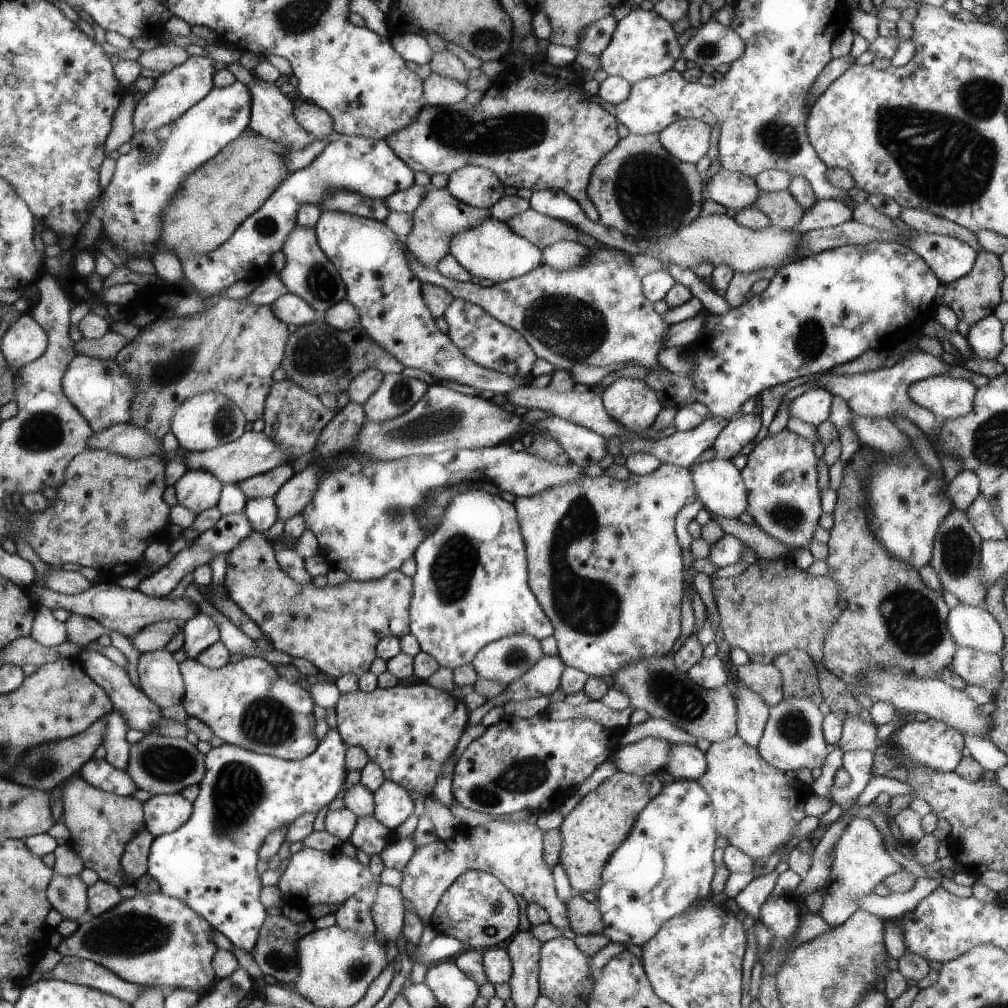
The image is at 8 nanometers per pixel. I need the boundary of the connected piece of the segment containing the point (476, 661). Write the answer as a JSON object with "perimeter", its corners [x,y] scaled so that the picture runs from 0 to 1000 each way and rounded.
{"perimeter":[[[503,630],[483,638],[466,657],[476,674],[504,680],[539,651],[536,635],[527,630]]]}

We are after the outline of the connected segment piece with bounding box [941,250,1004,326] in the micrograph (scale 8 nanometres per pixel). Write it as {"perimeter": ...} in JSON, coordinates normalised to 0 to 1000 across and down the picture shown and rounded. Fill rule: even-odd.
{"perimeter":[[[973,248],[968,251],[965,264],[957,274],[937,283],[934,300],[939,302],[951,318],[955,317],[957,321],[962,323],[968,317],[983,312],[991,302],[991,299],[993,299],[992,284],[995,275],[991,255],[981,249]]]}

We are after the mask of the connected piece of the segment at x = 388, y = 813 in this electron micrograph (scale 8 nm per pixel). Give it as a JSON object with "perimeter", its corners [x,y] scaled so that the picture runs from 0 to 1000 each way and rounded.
{"perimeter":[[[383,774],[376,784],[370,786],[371,811],[384,821],[394,821],[412,806],[412,795],[405,784],[393,776]]]}

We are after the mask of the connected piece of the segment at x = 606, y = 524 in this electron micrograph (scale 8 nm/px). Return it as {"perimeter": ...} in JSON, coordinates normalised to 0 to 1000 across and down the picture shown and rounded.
{"perimeter":[[[655,459],[650,466],[644,467],[641,471],[624,469],[622,474],[617,477],[599,471],[590,474],[580,472],[579,476],[573,479],[549,481],[527,492],[511,493],[508,501],[512,506],[512,514],[515,518],[515,526],[519,532],[520,542],[523,544],[524,580],[540,608],[548,616],[548,630],[552,633],[554,652],[561,662],[575,665],[583,672],[604,671],[615,664],[615,661],[624,660],[625,657],[639,653],[655,652],[666,645],[674,619],[666,617],[664,613],[672,613],[672,599],[676,597],[676,589],[678,589],[678,577],[676,577],[678,571],[676,571],[676,563],[672,563],[672,552],[676,552],[677,548],[672,542],[669,516],[674,505],[687,499],[689,495],[690,486],[688,485],[686,467],[683,464],[664,459]]]}

